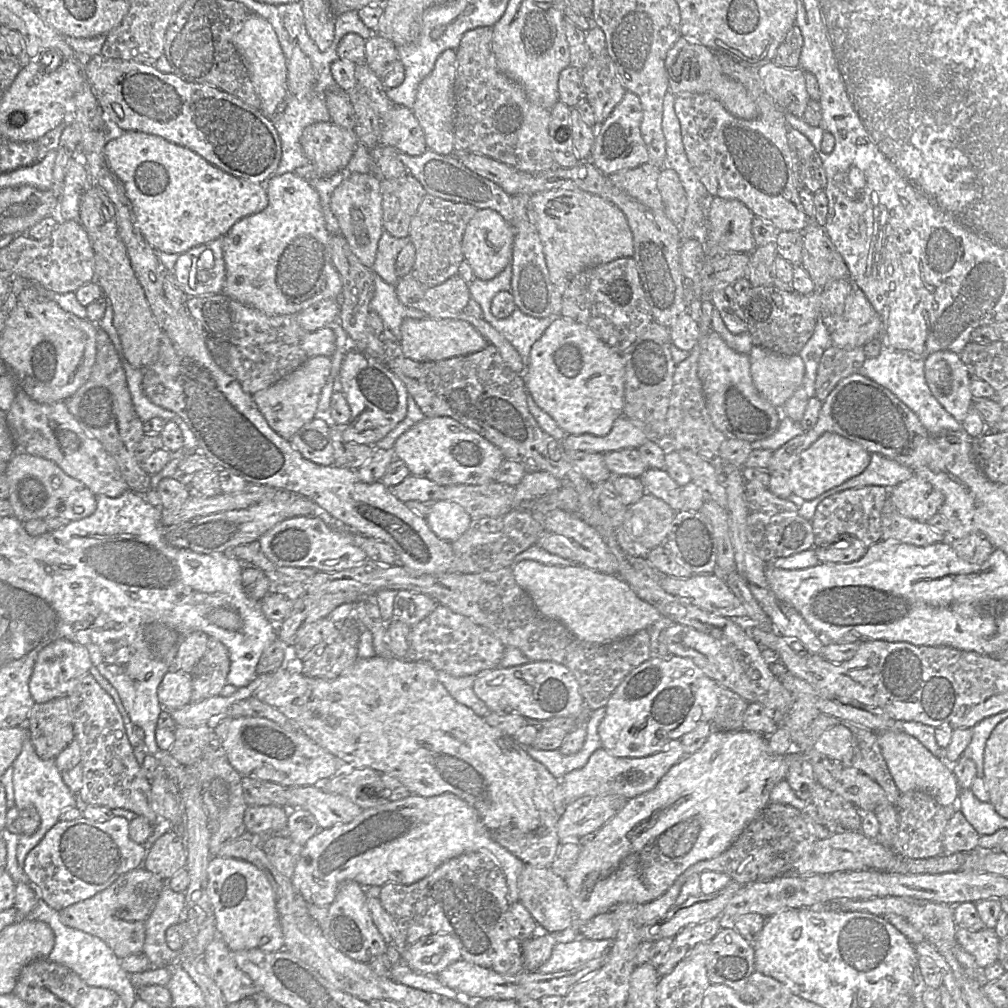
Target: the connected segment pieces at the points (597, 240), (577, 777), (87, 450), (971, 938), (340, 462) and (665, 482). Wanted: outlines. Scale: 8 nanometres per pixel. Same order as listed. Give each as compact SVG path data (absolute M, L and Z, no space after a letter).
M552 189L531 196L535 223L552 283L551 315L560 316L562 296L569 282L582 270L609 263L623 257L633 257L633 237L624 213L611 201L583 190Z
M680 739L671 741L662 751L645 757L615 757L600 747L591 754L582 768L573 770L558 780L552 801L555 807L563 810L583 796L621 795L628 800L652 790L670 768L684 757L686 754Z
M18 388L6 421L16 452L53 461L67 475L82 482L94 495L119 497L130 490L114 458L90 436L69 412L64 401L39 403Z
M956 928L956 944L971 954L980 970L984 970L998 960L1000 939L994 929L985 928L972 932Z
M332 425L330 437L334 451L334 464L341 468L357 470L371 458L374 447L372 445L347 442L343 439L342 428Z
M647 468L639 477L646 493L666 502L675 512L684 509L682 488L664 469Z

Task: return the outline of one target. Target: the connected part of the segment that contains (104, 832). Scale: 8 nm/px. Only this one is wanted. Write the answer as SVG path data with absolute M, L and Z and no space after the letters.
M121 816L98 822L79 817L71 821L58 821L28 853L23 870L30 884L39 892L39 897L56 911L81 902L108 888L121 875L143 865L147 845L131 840L129 821Z

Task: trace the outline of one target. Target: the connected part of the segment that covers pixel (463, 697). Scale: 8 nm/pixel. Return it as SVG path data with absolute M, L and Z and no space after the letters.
M436 671L436 674L439 681L458 703L470 708L480 717L489 713L490 709L473 691L476 675L455 677L444 671Z

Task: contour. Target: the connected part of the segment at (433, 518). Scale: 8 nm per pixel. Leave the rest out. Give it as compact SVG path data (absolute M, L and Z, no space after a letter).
M434 501L425 520L438 538L453 542L468 529L471 517L455 502Z

